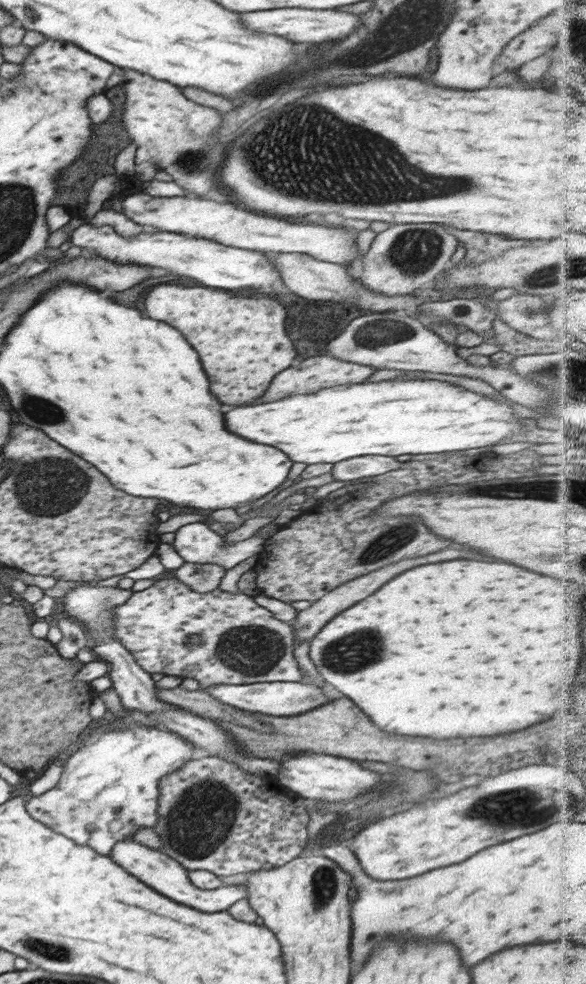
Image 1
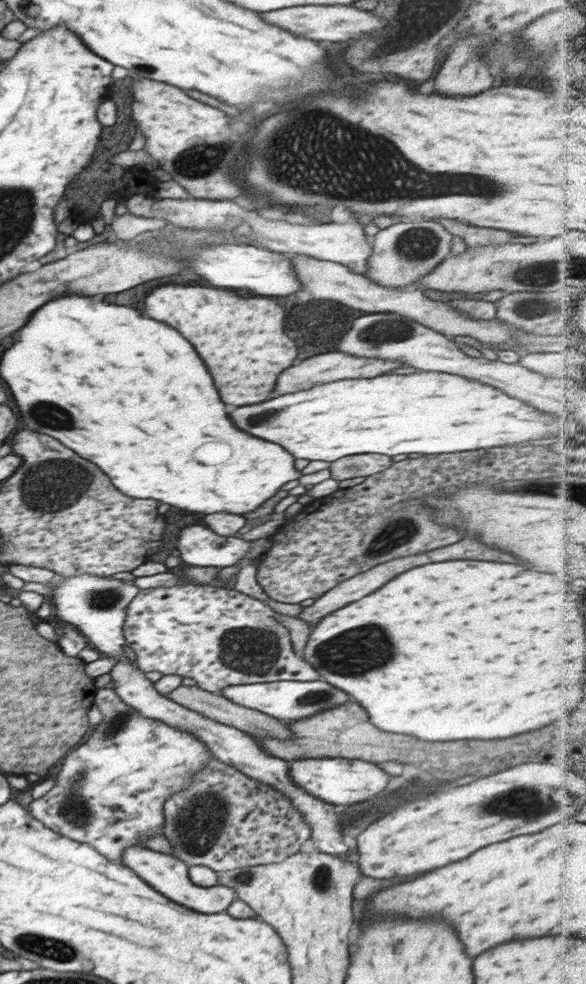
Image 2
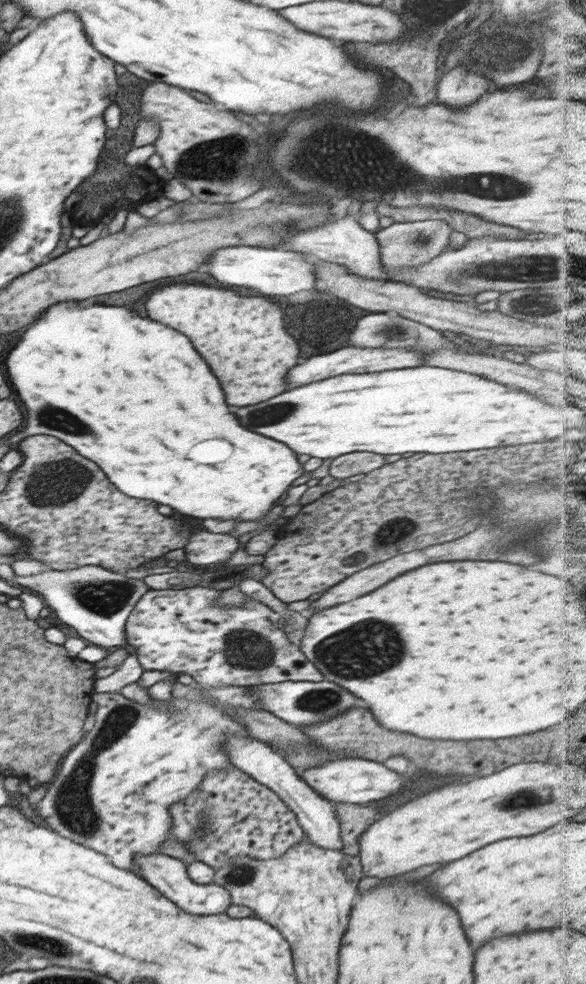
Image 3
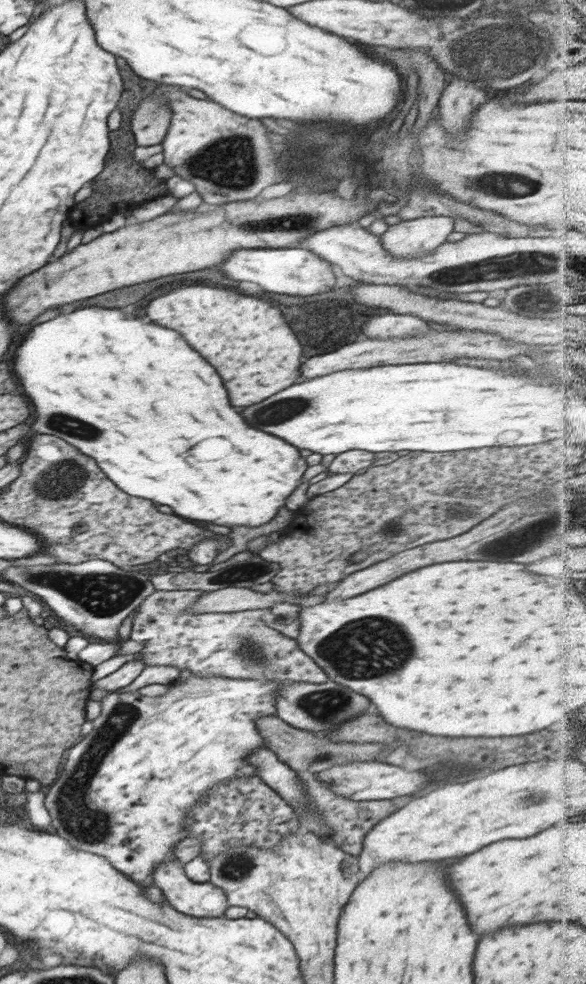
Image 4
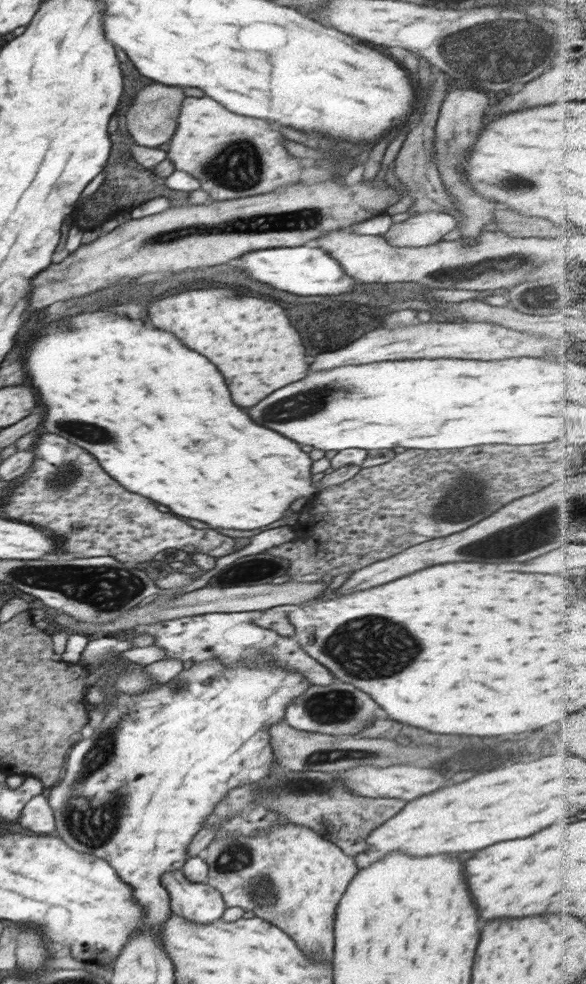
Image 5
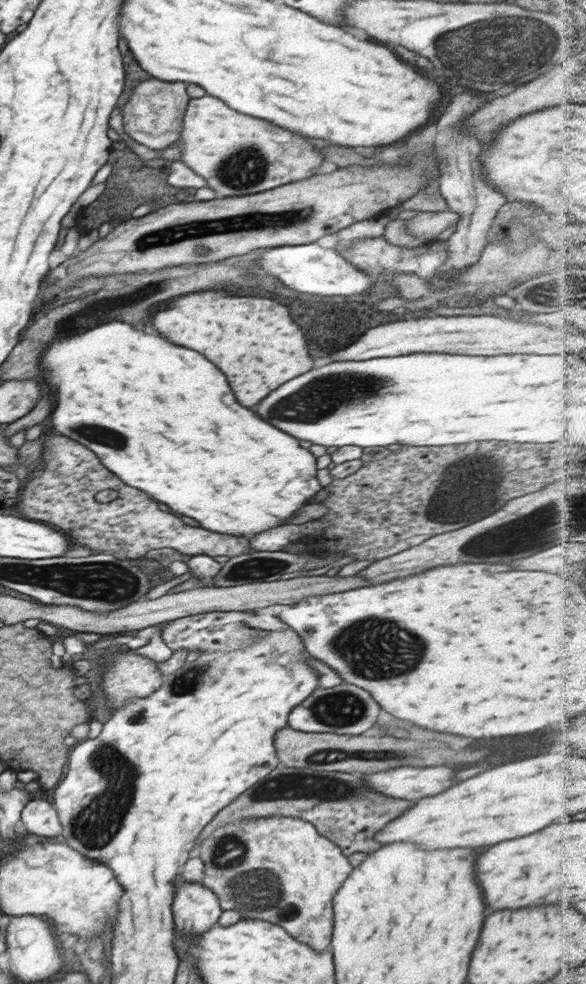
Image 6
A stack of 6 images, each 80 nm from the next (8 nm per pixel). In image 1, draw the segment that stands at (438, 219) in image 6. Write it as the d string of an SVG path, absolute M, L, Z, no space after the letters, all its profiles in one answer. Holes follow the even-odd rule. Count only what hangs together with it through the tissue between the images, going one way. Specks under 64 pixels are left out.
M396 224L377 234L372 241L368 253L363 258L363 273L359 278L361 283L372 292L387 294L388 296L400 296L401 294L419 293L419 288L424 284L430 284L445 269L448 268L452 254L456 252L459 243L456 236L447 231L442 224Z

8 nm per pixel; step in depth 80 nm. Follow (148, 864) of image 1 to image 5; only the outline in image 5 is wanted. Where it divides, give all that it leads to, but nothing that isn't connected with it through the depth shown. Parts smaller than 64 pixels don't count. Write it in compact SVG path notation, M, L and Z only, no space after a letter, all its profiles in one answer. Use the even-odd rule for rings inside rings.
M182 868L165 872L162 886L171 898L171 912L196 924L218 920L227 909L222 893L208 883L194 883L184 877Z

